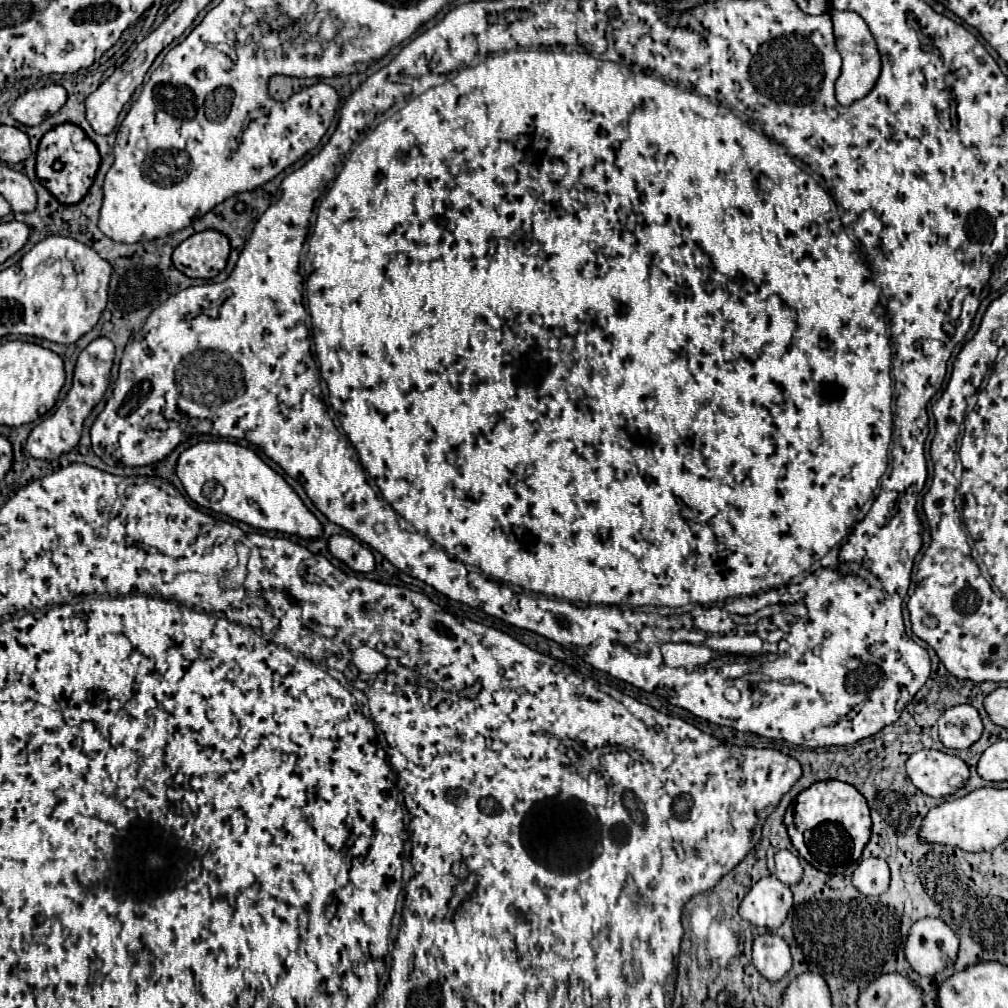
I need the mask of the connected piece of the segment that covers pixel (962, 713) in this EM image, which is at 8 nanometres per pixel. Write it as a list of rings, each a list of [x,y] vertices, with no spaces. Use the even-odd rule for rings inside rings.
[[[955,705],[939,719],[939,739],[947,749],[967,749],[981,737],[983,725],[975,707]]]

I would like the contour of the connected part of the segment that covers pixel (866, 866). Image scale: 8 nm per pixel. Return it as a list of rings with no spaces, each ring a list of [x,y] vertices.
[[[863,859],[853,871],[853,885],[863,895],[881,895],[889,887],[889,865],[879,859]]]

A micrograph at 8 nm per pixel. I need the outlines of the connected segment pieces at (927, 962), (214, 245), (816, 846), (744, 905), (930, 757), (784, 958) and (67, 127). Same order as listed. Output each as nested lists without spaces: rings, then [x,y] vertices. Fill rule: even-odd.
[[[919,919],[905,941],[905,959],[919,975],[935,975],[955,961],[959,941],[941,919]]]
[[[201,231],[173,251],[173,265],[187,277],[211,279],[223,271],[229,257],[229,239],[219,231]]]
[[[817,781],[795,799],[793,813],[785,813],[783,819],[797,853],[823,873],[843,873],[855,865],[863,847],[871,837],[871,817],[865,797],[847,783],[841,781]]]
[[[777,877],[759,879],[739,905],[739,915],[759,929],[777,929],[793,907],[791,889]]]
[[[935,749],[913,753],[905,767],[911,783],[931,797],[947,797],[969,779],[969,769],[959,757]]]
[[[771,933],[759,935],[753,941],[753,965],[769,981],[779,981],[791,969],[789,945]]]
[[[61,123],[53,127],[39,143],[37,149],[37,177],[49,189],[49,193],[63,205],[79,203],[91,189],[93,177],[99,169],[99,153],[95,143],[73,123]],[[53,161],[63,161],[61,171],[53,171]]]

